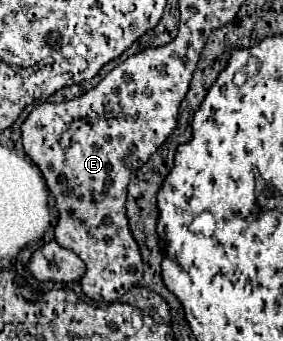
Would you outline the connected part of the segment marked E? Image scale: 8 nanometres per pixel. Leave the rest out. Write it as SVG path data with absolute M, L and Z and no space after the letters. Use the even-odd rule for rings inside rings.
M176 37L164 47L140 51L118 63L84 95L62 103L40 103L22 123L24 151L42 171L60 211L54 231L56 241L62 247L72 249L86 263L86 275L80 279L80 285L92 301L116 301L142 279L144 269L140 249L130 235L124 209L126 187L132 171L140 169L174 131L180 101L188 91L204 43L206 37Z

